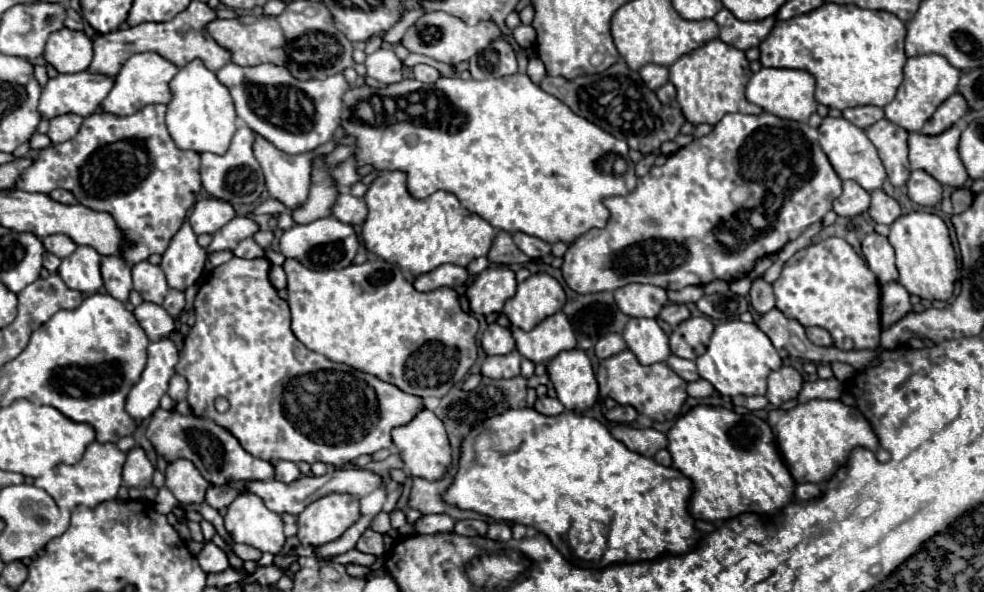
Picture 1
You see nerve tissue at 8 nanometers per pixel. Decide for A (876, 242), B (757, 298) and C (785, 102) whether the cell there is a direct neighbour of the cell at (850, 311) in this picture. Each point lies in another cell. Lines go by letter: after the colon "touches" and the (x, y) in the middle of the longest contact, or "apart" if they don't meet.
A: touches (870, 268)
B: touches (774, 295)
C: apart

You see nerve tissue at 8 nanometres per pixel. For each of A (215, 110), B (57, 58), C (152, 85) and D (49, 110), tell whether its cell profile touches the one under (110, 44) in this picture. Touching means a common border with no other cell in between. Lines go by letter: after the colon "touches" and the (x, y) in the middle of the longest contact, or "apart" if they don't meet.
A: touches (200, 61)
B: touches (92, 56)
C: touches (147, 51)
D: touches (99, 73)

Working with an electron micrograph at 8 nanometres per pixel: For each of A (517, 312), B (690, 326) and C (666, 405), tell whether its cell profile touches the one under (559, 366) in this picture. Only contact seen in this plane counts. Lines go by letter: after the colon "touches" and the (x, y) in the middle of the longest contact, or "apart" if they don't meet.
A: apart
B: apart
C: touches (598, 386)

